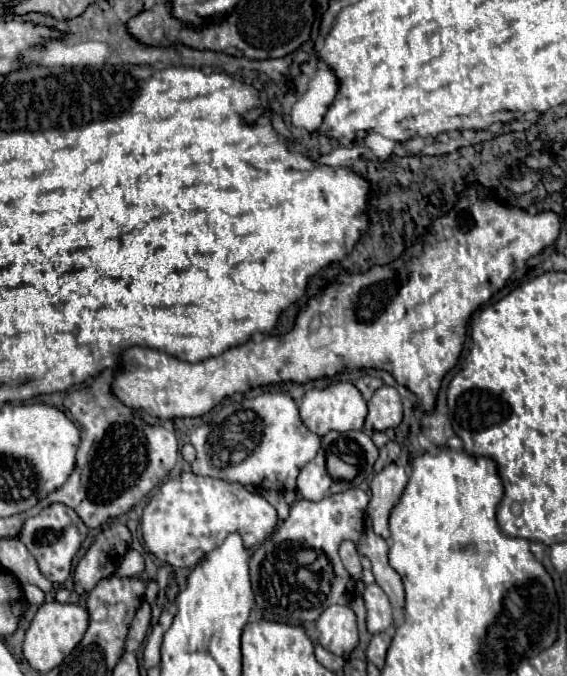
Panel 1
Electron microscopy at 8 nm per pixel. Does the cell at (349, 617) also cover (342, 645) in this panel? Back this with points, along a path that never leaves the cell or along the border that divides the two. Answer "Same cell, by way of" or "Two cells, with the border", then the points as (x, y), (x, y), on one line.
Same cell, by way of (338, 625)

